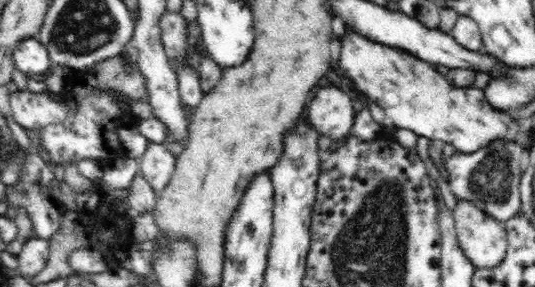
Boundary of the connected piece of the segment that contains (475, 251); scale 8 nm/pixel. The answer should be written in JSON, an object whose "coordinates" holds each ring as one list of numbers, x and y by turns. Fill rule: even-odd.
{"coordinates":[[459,200,455,205,454,214,457,243,465,256,471,260,475,269,492,268,501,263,505,257,508,237,504,222,495,218,469,200]]}

